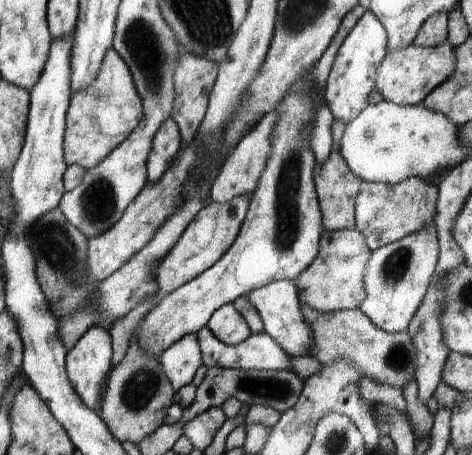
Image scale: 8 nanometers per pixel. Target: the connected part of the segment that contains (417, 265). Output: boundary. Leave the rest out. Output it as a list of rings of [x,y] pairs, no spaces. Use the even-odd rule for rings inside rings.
[[[435,224],[421,228],[406,238],[371,251],[367,262],[367,300],[359,306],[360,312],[387,333],[408,331],[423,300],[429,293],[438,263],[438,239]]]

